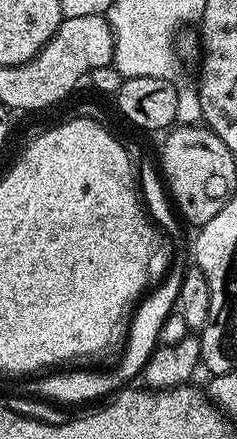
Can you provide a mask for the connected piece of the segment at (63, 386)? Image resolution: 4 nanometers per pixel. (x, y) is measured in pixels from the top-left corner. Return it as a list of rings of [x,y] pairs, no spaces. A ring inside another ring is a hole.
[[[171,267],[166,275],[162,277],[141,299],[134,310],[133,319],[130,322],[129,335],[126,337],[122,361],[115,366],[111,372],[89,372],[86,368],[78,368],[75,372],[62,372],[66,370],[54,370],[43,380],[30,378],[24,388],[25,395],[31,398],[41,398],[49,403],[59,406],[66,404],[90,404],[93,400],[105,401],[113,397],[130,379],[137,377],[142,371],[142,367],[148,362],[148,358],[159,347],[158,335],[162,332],[162,327],[166,324],[170,312],[175,311],[178,295],[180,294],[180,282],[182,281],[183,269],[181,267]],[[122,384],[122,385],[121,385]],[[106,396],[106,397],[105,397]]]

